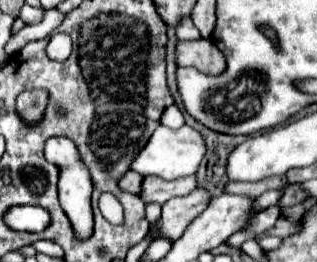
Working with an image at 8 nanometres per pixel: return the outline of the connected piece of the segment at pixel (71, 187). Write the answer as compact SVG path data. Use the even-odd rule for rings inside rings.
M50 138L46 142L46 160L56 164L60 168L60 180L58 180L58 196L60 196L60 206L66 212L66 216L70 218L72 226L74 226L74 234L78 238L86 238L92 236L92 208L90 208L90 194L92 194L92 180L88 174L88 168L84 166L84 162L78 156L78 150L74 146L72 140L68 138Z

